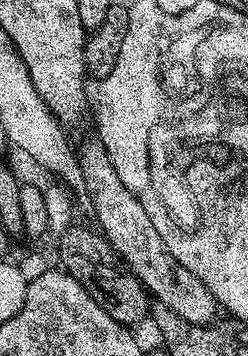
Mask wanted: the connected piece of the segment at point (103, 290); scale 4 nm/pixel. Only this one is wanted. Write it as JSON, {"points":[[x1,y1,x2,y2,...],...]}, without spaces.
{"points":[[75,224,59,233,63,271,69,272,88,291,90,298,94,298,94,302,98,302,98,306,102,306,102,310,114,318,114,322,136,326,139,320,147,321,150,316,150,297,144,284,124,265,124,260,114,250,114,246,110,246,103,232,95,227,83,228]]}

